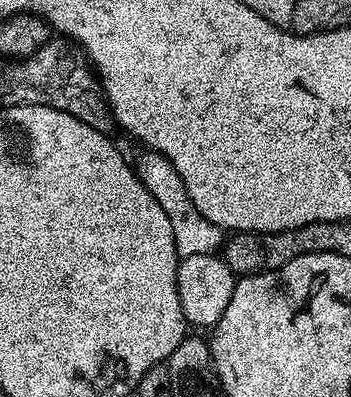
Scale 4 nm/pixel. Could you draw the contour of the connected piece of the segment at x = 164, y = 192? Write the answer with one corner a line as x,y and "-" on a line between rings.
146,149
141,152
138,163
136,159
136,170
144,189
156,197
160,209
168,213
168,221
172,221
172,233
176,241
176,249
181,257
192,257
193,255
212,255
223,246
224,232
221,227
212,225
208,217
200,214
200,209
192,205
188,193
184,189
184,181
180,181
180,173
172,169
172,161
168,161
160,153

